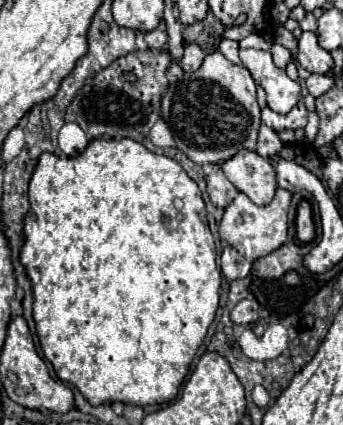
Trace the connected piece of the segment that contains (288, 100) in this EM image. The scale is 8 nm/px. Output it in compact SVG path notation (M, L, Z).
M242 48L240 58L242 64L250 70L252 78L266 90L270 110L278 114L288 114L292 106L296 106L296 102L300 100L300 84L290 80L288 74L274 64L268 50Z

